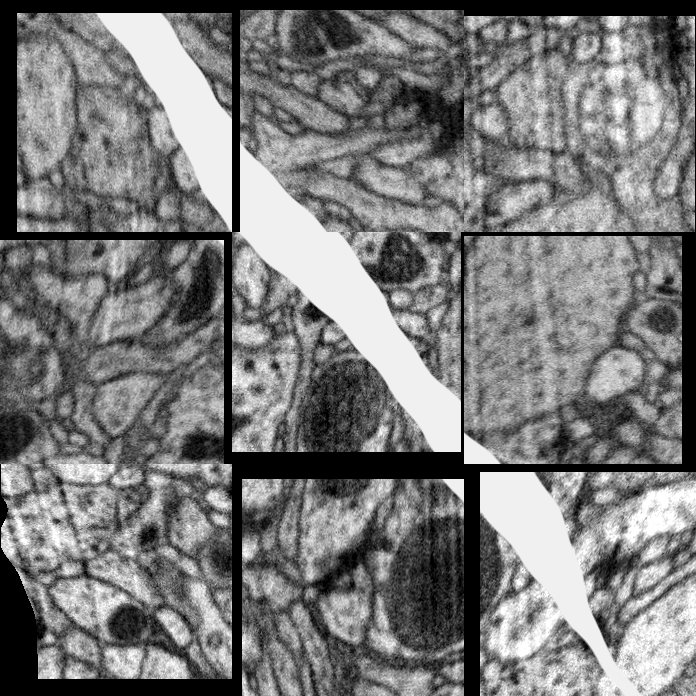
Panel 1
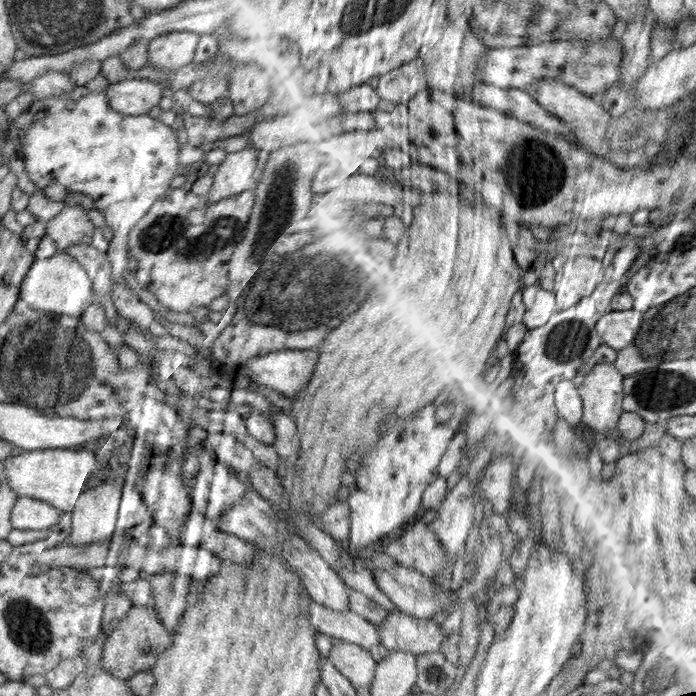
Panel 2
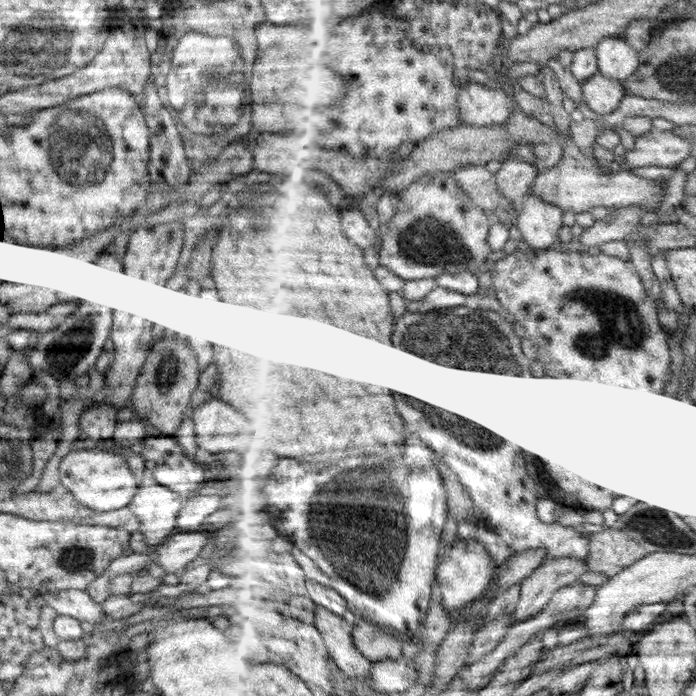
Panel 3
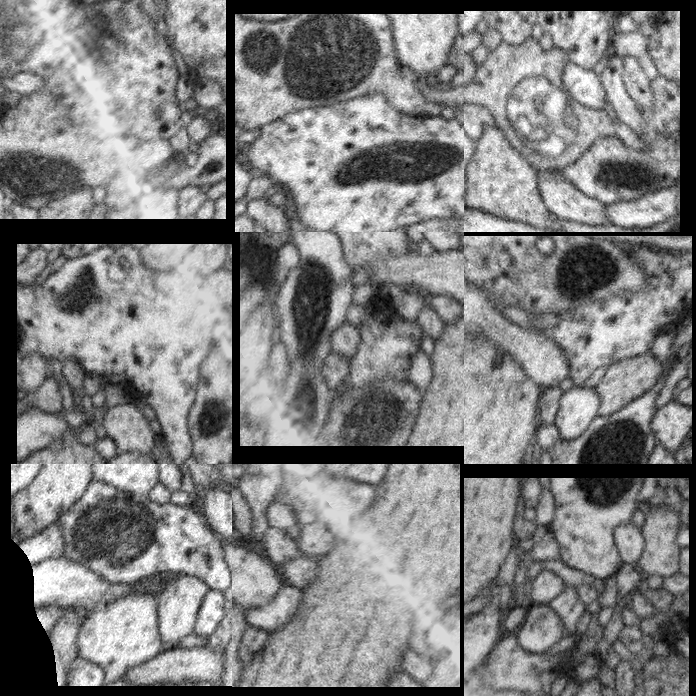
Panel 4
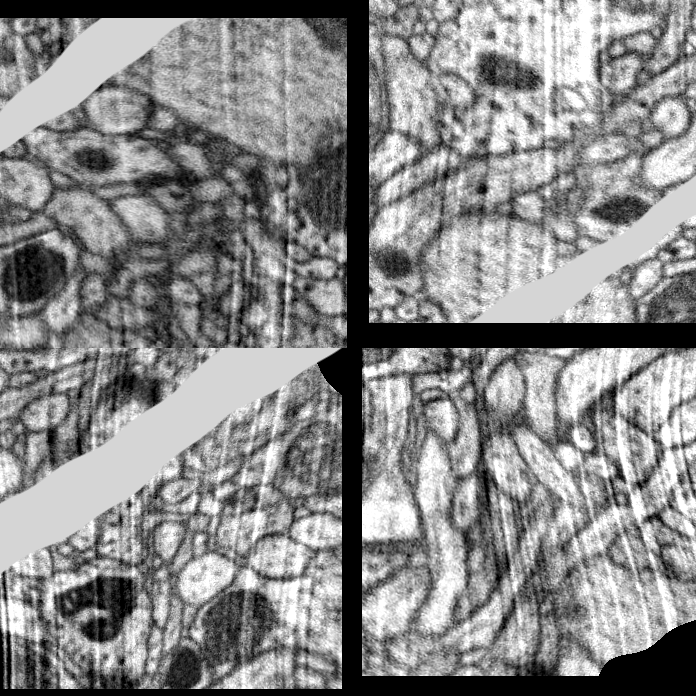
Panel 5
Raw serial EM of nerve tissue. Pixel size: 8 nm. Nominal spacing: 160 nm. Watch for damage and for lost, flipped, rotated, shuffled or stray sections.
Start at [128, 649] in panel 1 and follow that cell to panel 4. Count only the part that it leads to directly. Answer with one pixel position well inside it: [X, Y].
[85, 680]

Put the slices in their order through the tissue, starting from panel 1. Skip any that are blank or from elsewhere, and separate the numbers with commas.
1, 3, 5, 2, 4

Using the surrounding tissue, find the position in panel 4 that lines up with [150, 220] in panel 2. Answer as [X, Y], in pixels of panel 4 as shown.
[198, 406]

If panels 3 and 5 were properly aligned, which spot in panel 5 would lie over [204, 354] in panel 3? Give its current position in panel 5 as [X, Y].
[31, 23]

